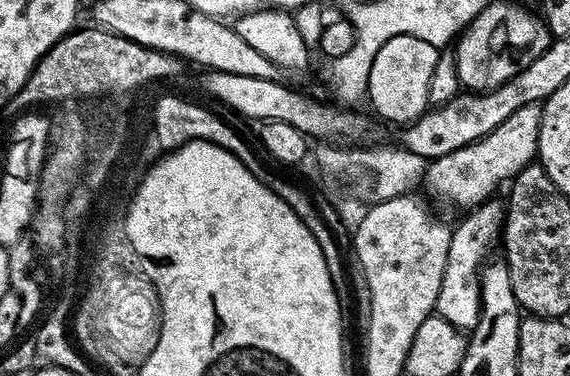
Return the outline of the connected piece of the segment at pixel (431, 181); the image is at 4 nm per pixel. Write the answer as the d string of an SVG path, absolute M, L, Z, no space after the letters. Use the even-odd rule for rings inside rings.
M529 104L516 110L516 114L500 122L496 130L475 144L429 161L424 179L425 195L431 201L434 199L442 204L455 204L461 210L473 210L479 204L485 204L495 195L494 187L497 184L505 185L537 157L541 121L542 104Z

